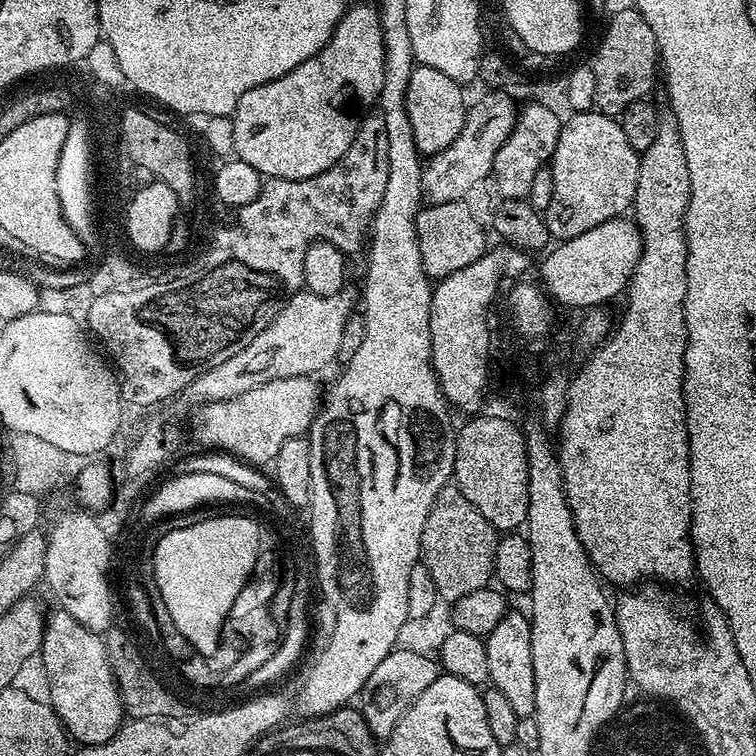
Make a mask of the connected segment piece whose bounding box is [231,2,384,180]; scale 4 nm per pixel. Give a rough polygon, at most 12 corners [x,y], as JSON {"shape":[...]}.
{"shape":[[353,3],[290,74],[246,90],[234,156],[314,178],[350,150],[384,74]]}

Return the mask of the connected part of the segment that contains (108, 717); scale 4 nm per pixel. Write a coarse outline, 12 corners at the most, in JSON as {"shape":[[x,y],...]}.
{"shape":[[56,610],[38,660],[80,746],[126,715],[101,633]]}

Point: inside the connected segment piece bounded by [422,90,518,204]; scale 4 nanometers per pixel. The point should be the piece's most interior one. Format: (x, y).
(455, 171)

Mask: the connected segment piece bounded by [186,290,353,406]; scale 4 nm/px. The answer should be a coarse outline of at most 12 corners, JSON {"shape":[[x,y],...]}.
{"shape":[[301,290],[186,389],[199,406],[337,363],[353,311]]}

